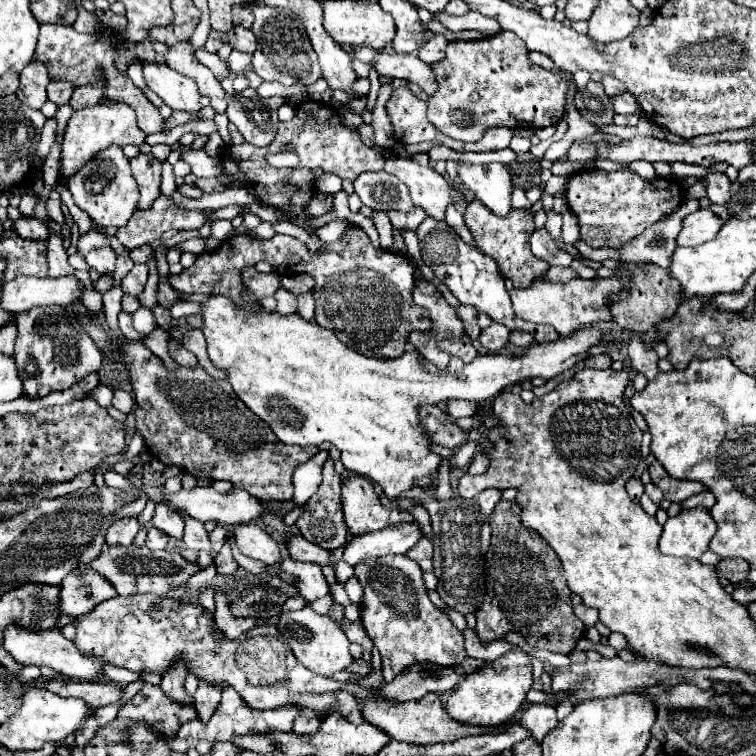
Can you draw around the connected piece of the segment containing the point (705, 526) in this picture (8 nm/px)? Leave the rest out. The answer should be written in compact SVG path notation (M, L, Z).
M707 508L681 510L663 524L659 550L669 556L699 558L715 536L717 524Z

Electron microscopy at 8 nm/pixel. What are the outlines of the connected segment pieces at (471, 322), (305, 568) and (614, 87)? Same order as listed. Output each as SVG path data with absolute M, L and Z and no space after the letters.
M461 306L461 308L457 308L457 314L459 314L459 318L461 318L463 324L465 324L467 336L469 336L471 340L477 340L477 310L475 310L475 308L465 308L465 306Z
M291 556L281 560L279 570L295 578L295 586L299 588L301 596L311 604L313 600L329 594L329 584L321 572L321 566L311 562L299 562Z
M603 76L603 86L605 86L605 92L609 96L615 96L615 94L621 94L625 92L625 84L621 84L617 78L613 76Z

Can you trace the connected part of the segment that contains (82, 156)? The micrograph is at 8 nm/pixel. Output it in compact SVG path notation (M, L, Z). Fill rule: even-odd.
M101 100L95 106L75 110L65 128L65 140L63 140L63 152L61 152L61 172L65 174L65 178L69 178L83 164L87 164L99 150L107 148L109 144L141 146L145 144L145 138L147 134L137 128L135 112L129 104L121 104L117 100Z

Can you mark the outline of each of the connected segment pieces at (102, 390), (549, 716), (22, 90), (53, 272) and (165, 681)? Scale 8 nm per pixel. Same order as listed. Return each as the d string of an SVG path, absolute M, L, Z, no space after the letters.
M97 384L89 396L93 396L101 406L109 406L111 398L113 398L113 390L105 384Z
M525 704L519 714L519 724L531 732L531 738L541 744L543 736L557 726L555 708L549 704Z
M31 60L21 72L21 86L17 90L19 100L31 106L33 110L39 110L47 102L47 90L45 90L47 82L49 76L45 64L39 60Z
M55 232L49 236L49 248L47 248L47 264L49 264L49 276L61 276L61 272L73 272L73 268L67 264L67 250L63 248L61 232Z
M169 668L169 672L165 672L163 678L161 678L161 688L165 690L165 694L173 696L175 700L183 700L183 702L193 700L183 688L185 676L187 676L185 668Z

